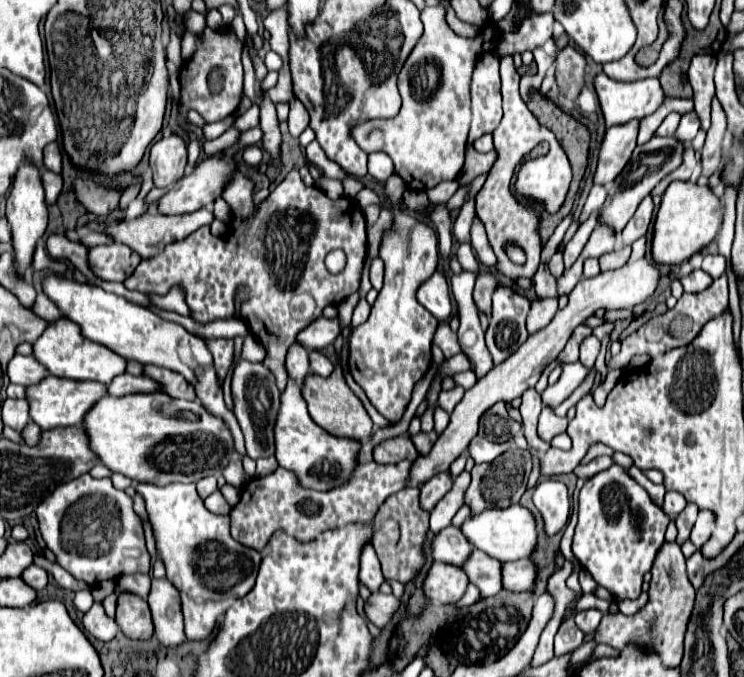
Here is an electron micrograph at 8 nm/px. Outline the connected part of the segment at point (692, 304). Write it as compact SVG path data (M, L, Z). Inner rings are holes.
M723 274L721 278L717 278L707 290L699 292L699 294L683 294L677 302L677 306L669 312L665 312L663 316L657 316L657 318L651 318L645 326L641 326L637 332L629 334L625 340L623 340L623 346L621 346L621 352L617 356L613 356L611 360L611 366L613 368L621 368L625 366L633 354L663 354L667 352L669 348L675 348L675 346L685 346L687 342L691 342L691 338L695 338L695 334L701 330L701 326L713 318L715 314L719 314L719 310L725 310L727 308L727 276Z

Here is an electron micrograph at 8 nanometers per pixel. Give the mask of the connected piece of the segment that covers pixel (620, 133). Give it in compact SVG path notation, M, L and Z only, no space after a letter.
M629 120L627 124L611 126L607 130L599 150L595 184L613 182L623 172L637 146L637 132L639 132L639 120Z

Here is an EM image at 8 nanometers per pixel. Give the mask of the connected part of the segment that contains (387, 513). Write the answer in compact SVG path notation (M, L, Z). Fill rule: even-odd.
M407 488L401 492L395 492L385 500L385 504L379 508L379 514L375 518L377 530L373 534L373 548L377 552L377 558L383 568L383 576L387 580L397 580L401 584L413 582L419 572L425 566L425 540L429 532L429 514L419 504L419 488Z

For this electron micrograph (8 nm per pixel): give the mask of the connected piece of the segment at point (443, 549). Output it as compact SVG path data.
M447 526L433 540L433 558L435 562L445 562L453 566L463 566L471 556L473 546L455 526Z

